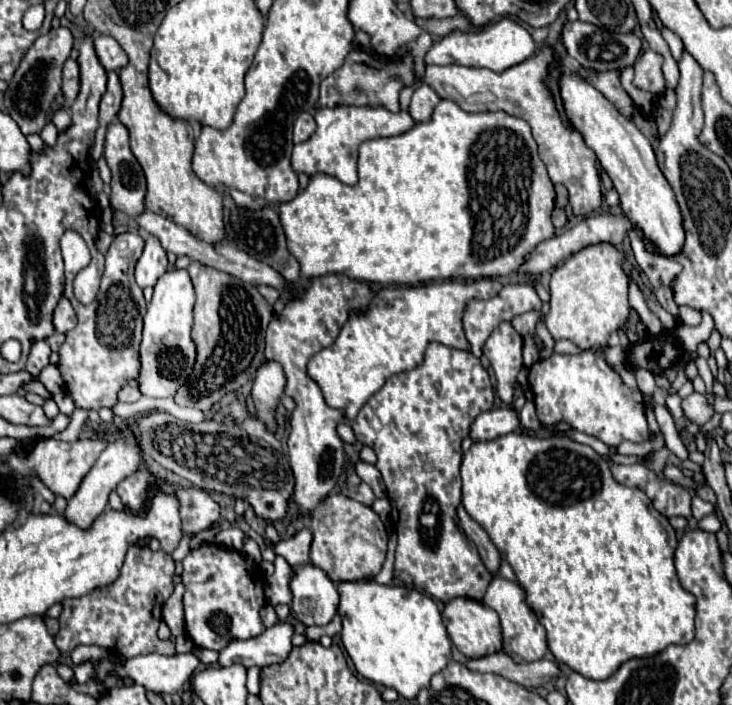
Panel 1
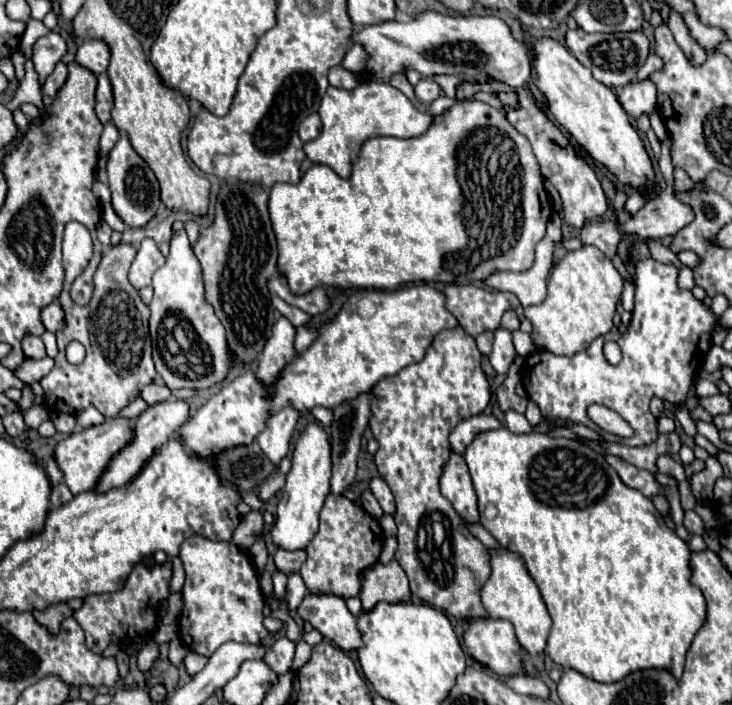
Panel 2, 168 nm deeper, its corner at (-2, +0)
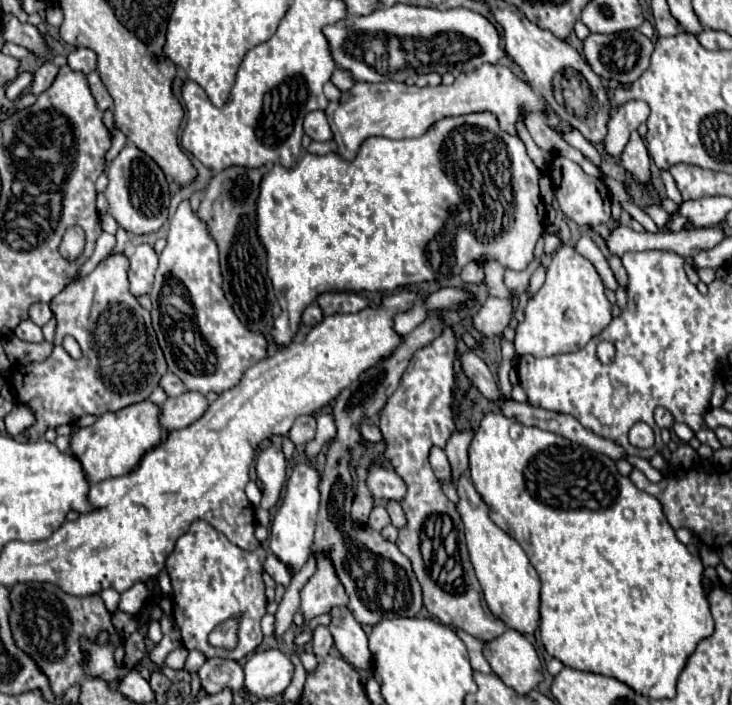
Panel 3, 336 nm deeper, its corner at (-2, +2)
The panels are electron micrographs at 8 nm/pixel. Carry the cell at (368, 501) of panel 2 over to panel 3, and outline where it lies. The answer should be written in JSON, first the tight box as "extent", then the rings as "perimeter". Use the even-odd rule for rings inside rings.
{"extent":[368,507,390,531],"perimeter":[[[374,507],[374,509],[372,509],[372,515],[368,517],[368,525],[370,525],[372,529],[380,531],[380,529],[384,529],[388,523],[390,523],[390,517],[388,517],[386,509],[384,509],[384,507]]]}

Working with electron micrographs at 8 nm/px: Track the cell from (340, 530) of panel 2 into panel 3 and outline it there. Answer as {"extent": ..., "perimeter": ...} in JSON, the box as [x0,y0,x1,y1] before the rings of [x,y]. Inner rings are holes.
{"extent":[300,553,348,621],"perimeter":[[[314,553],[314,559],[316,559],[316,573],[308,579],[308,583],[300,591],[300,611],[306,621],[316,615],[328,613],[336,605],[348,603],[348,595],[336,575],[330,555]]]}

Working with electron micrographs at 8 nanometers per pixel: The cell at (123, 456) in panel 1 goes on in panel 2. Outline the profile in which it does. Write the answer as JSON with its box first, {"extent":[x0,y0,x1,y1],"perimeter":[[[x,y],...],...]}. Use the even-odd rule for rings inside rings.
{"extent":[96,401,190,489],"perimeter":[[[162,401],[162,403],[148,407],[140,417],[136,417],[132,443],[128,443],[108,463],[96,489],[112,489],[112,485],[126,485],[128,481],[132,481],[132,477],[136,477],[136,473],[140,473],[140,469],[144,467],[144,461],[148,461],[148,457],[152,457],[152,453],[156,449],[160,449],[160,445],[164,445],[164,441],[168,441],[170,433],[176,433],[176,429],[180,429],[180,425],[184,425],[188,421],[188,417],[190,417],[188,411],[190,411],[190,407],[186,401]]]}

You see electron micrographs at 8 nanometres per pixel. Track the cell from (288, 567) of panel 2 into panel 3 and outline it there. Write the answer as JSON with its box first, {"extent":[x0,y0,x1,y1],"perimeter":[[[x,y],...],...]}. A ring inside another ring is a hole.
{"extent":[264,555,292,585],"perimeter":[[[268,555],[264,561],[264,571],[280,585],[288,585],[292,581],[292,571],[288,571],[288,567],[284,567],[284,563],[280,563],[280,559],[276,559],[276,555]]]}

